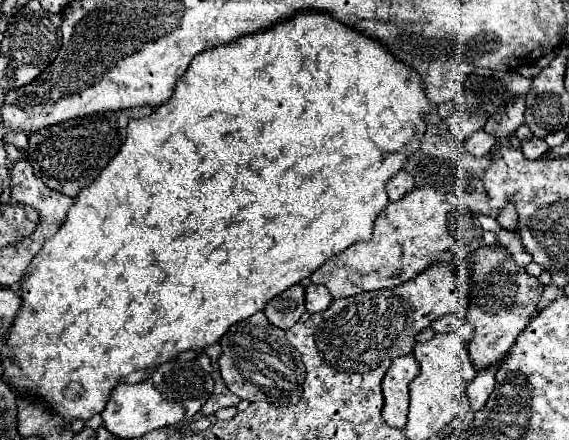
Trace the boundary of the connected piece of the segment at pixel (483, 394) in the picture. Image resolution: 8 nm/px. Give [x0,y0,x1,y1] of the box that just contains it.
[469,363,499,413]

